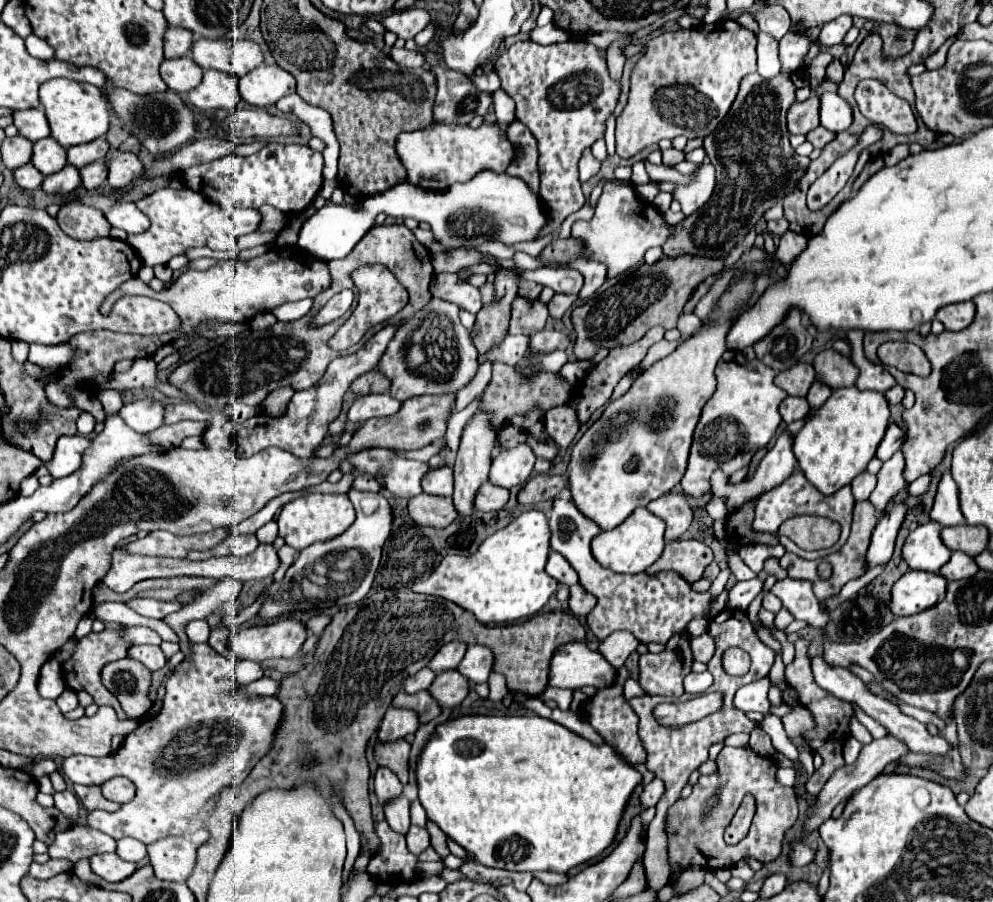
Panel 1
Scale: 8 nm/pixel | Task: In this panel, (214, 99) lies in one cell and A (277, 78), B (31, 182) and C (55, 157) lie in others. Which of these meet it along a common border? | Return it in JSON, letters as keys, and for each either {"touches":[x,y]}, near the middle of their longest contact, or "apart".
{"A":{"touches":[239,89]},"B":"apart","C":"apart"}

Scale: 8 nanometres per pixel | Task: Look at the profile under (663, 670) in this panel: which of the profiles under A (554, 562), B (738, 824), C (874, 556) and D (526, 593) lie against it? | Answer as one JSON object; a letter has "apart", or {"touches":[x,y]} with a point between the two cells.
{"A":"apart","B":"apart","C":"apart","D":"apart"}

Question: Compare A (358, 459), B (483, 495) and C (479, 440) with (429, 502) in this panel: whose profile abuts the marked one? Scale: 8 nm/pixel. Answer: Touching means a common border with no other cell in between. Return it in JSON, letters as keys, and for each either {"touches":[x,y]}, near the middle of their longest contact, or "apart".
{"A":{"touches":[415,495]},"B":"apart","C":{"touches":[455,508]}}

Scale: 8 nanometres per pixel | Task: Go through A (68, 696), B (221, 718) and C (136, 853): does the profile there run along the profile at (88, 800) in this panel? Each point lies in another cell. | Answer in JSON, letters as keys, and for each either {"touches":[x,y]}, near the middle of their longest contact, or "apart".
{"A":"apart","B":{"touches":[106,810]},"C":"apart"}

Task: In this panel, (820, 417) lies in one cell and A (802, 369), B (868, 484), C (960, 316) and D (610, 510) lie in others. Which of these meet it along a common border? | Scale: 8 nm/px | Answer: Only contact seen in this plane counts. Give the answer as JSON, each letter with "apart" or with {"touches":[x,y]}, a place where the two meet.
{"A":"apart","B":{"touches":[857,475]},"C":"apart","D":"apart"}

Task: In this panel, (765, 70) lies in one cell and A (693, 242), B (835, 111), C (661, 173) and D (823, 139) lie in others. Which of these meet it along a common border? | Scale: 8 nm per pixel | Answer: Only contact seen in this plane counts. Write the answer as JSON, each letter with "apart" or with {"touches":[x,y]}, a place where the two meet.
{"A":{"touches":[766,78]},"B":"apart","C":"apart","D":"apart"}

